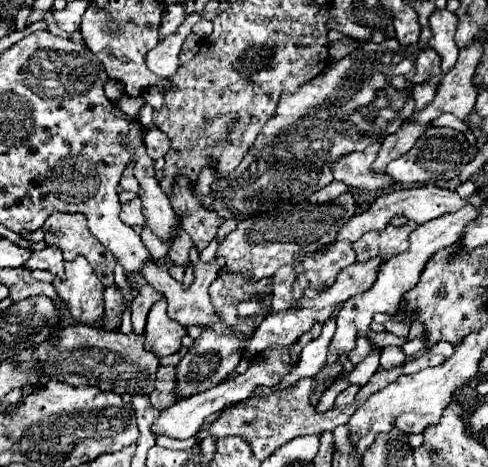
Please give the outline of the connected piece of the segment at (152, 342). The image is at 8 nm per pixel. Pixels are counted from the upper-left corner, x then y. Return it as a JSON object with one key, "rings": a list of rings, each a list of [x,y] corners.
{"rings":[[[164,299],[156,301],[148,313],[146,331],[144,331],[144,349],[152,351],[158,357],[172,355],[180,349],[180,339],[186,335],[186,329],[180,327],[174,319],[168,319],[166,315],[166,303]]]}

